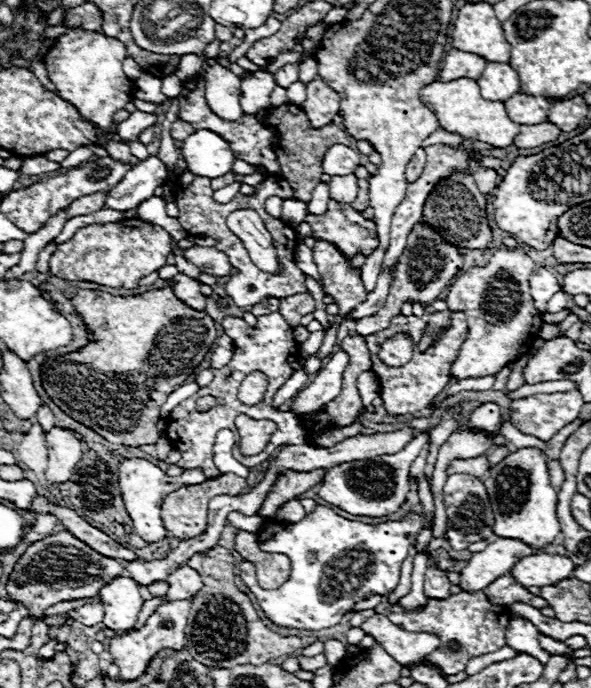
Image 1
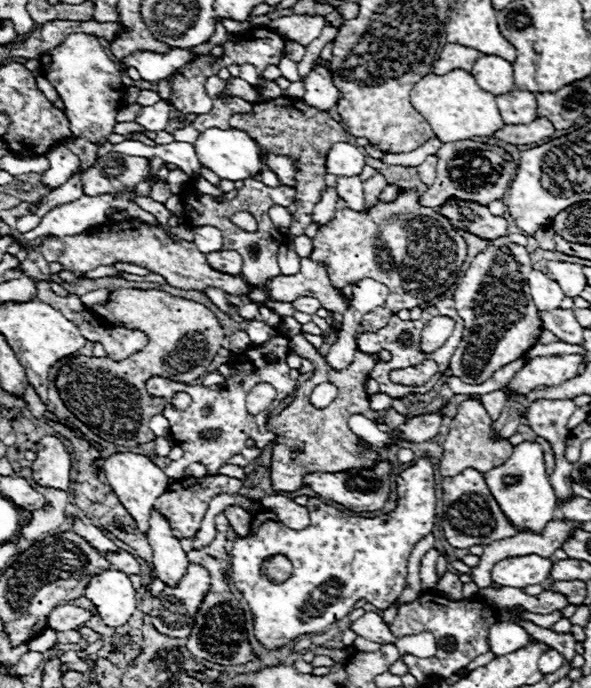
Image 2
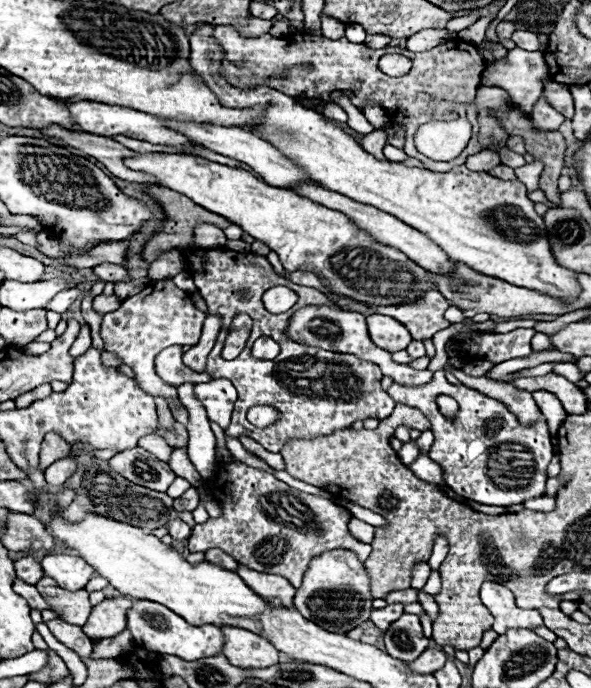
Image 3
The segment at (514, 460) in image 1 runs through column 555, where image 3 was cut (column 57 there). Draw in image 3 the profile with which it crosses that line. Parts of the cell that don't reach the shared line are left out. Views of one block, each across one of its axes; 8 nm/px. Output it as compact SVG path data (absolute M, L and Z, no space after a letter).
M62 486L56 492L46 490L42 494L34 494L32 504L36 510L44 510L48 514L46 526L54 538L66 544L76 556L84 558L98 576L106 578L122 594L164 604L166 608L188 620L188 624L228 624L252 632L258 632L258 620L254 620L254 616L262 612L262 608L282 606L278 602L266 602L256 596L234 572L228 572L206 560L196 566L188 564L172 546L162 544L160 538L146 534L138 526L118 522L94 512L88 512L80 522L68 522L60 512L68 508L74 498L76 492Z

